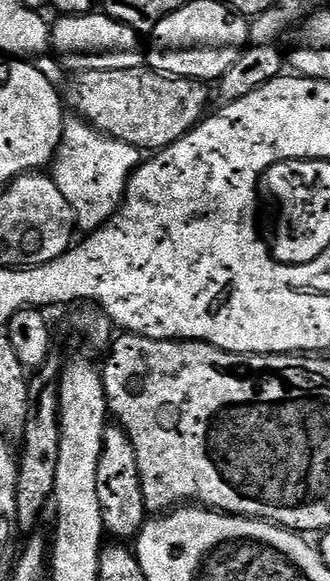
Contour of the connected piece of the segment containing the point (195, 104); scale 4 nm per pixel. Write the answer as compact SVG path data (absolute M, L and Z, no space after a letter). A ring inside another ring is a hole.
M144 66L130 70L78 72L71 79L66 84L66 87L68 86L68 96L66 92L67 107L77 117L87 121L98 131L141 150L169 148L178 138L182 138L190 129L195 128L205 113L209 111L210 88L205 81L187 80L181 76L162 76L159 72L151 71Z

